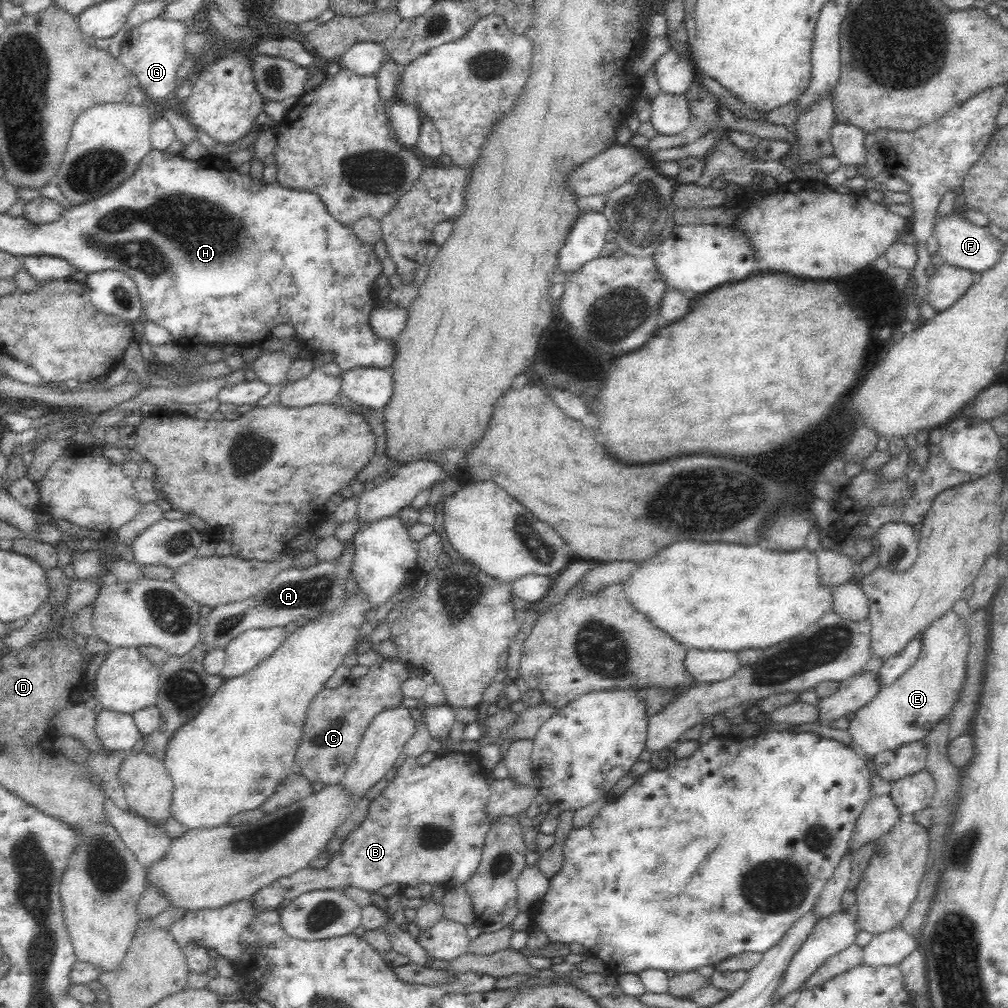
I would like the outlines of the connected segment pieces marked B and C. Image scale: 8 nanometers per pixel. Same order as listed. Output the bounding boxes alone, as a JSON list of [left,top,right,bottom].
[[252,753,493,910],[296,657,408,785]]

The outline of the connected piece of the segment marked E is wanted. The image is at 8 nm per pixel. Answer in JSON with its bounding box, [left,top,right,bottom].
[847,609,967,761]

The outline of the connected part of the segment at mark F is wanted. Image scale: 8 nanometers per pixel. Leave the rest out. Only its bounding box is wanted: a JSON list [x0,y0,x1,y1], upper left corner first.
[932,212,1004,273]

